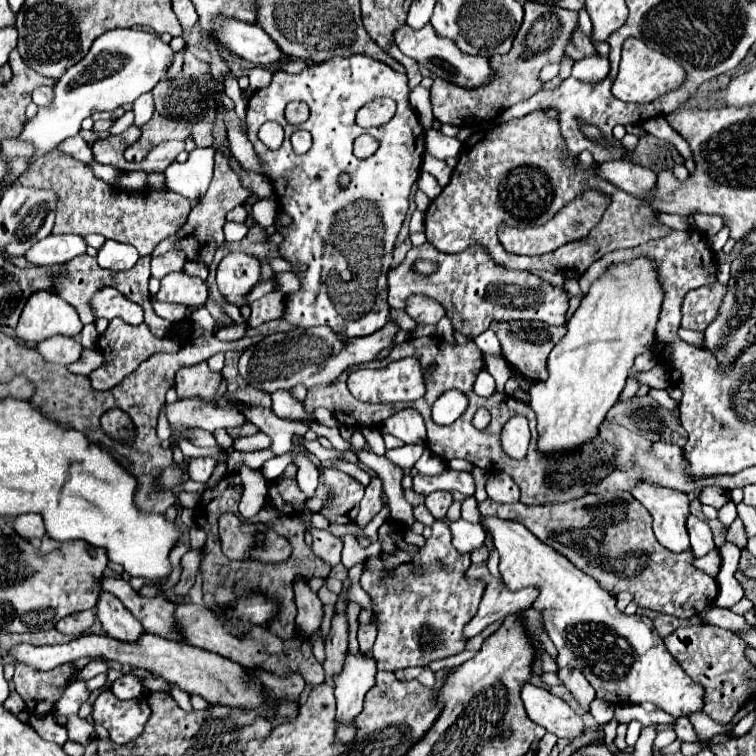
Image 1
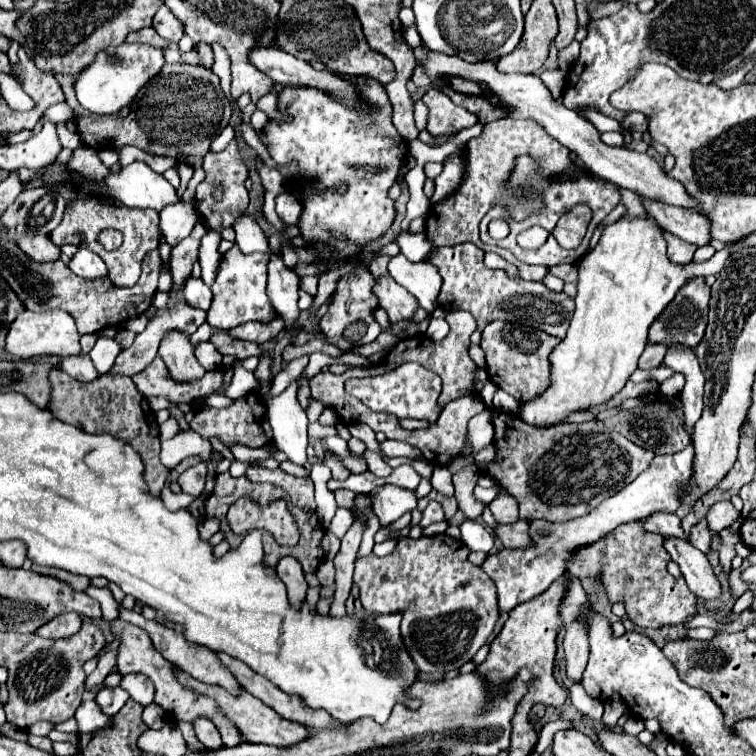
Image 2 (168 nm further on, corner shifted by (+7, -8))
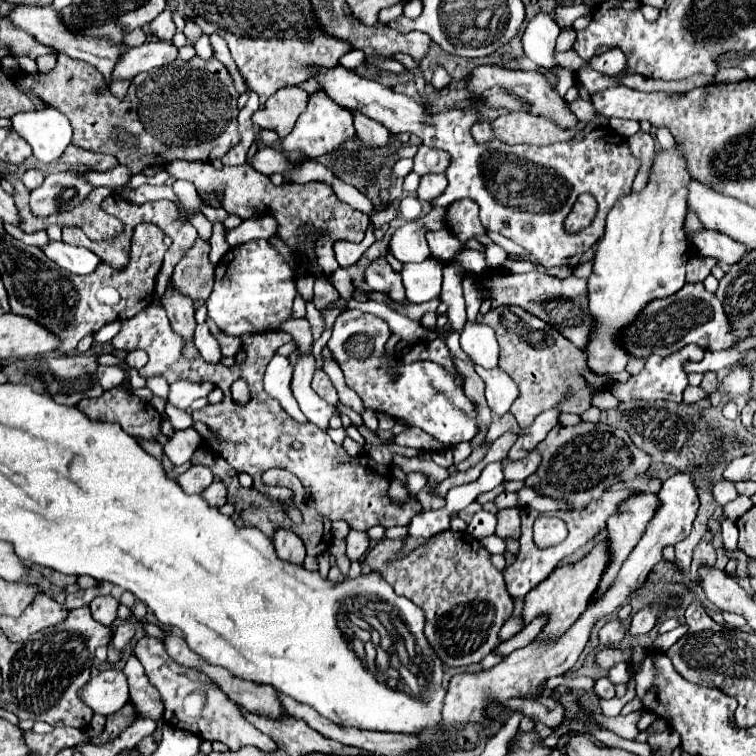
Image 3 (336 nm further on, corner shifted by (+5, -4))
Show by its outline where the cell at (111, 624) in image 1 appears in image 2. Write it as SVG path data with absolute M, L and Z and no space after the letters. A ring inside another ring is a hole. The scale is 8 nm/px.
M121 619L113 621L111 623L111 631L115 637L121 635L121 645L119 645L119 655L117 655L117 669L127 675L127 673L143 673L147 675L153 683L155 683L155 689L157 689L157 697L155 697L155 703L159 707L163 707L163 711L167 715L171 715L175 721L187 721L187 723L193 723L197 717L205 717L205 719L211 719L213 725L217 727L217 731L221 733L221 739L223 739L223 747L235 747L243 741L243 737L239 735L239 729L233 721L229 721L221 711L219 711L219 705L211 699L211 697L205 697L205 695L199 695L197 691L181 685L177 681L177 675L173 673L173 667L167 659L161 657L161 653L153 647L151 639L145 635L143 629L135 627L135 625L129 625Z

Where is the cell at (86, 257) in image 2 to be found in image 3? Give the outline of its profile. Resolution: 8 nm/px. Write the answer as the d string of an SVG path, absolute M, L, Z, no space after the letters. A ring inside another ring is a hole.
M49 241L49 245L43 247L43 251L59 267L63 267L69 273L75 273L75 275L89 275L101 263L101 259L95 253L91 253L89 249L67 245L63 241L59 241L59 243L57 241Z

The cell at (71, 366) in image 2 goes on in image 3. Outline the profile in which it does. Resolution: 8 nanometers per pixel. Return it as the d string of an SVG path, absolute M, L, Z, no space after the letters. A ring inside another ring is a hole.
M97 367L97 377L103 389L113 389L125 379L125 373L121 367Z

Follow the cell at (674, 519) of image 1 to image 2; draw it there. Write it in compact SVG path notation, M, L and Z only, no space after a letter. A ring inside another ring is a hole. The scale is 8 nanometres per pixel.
M665 537L663 547L669 551L671 559L681 567L681 575L685 577L689 589L699 599L717 599L723 593L723 587L717 575L711 569L711 563L705 553L695 549L689 541Z

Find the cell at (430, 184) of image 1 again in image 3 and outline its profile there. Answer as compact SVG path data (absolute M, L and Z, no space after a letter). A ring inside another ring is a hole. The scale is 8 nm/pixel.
M423 175L419 189L417 189L417 197L431 203L431 199L441 195L445 191L445 187L447 187L445 175Z

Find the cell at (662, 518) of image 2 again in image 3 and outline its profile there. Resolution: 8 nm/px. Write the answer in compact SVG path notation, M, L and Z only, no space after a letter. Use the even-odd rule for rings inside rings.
M641 493L641 495L635 495L633 499L625 501L619 511L609 517L607 521L607 547L609 547L609 567L605 567L605 575L601 575L601 583L589 603L589 607L593 607L593 603L597 603L597 595L603 595L609 587L609 583L613 583L613 579L617 577L617 571L621 569L621 563L625 563L625 559L629 557L629 553L633 551L633 547L637 545L637 541L641 539L641 535L645 533L645 527L649 525L649 519L653 519L653 513L657 513L657 507L659 507L659 499L655 493Z

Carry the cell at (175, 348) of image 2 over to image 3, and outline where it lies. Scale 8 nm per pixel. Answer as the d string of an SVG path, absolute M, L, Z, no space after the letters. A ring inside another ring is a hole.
M171 287L163 295L163 303L165 303L165 311L167 311L167 317L171 321L173 331L179 333L179 337L183 339L183 355L187 359L197 359L199 351L193 343L193 333L195 333L195 327L197 327L193 303L183 295L173 293Z

